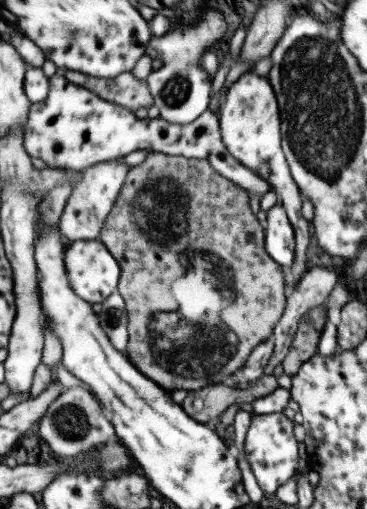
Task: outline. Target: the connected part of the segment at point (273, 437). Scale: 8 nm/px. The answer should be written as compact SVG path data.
M282 412L266 415L252 413L243 440L243 456L263 493L275 493L275 489L293 475L300 463L298 442L292 436L293 425L294 422Z

